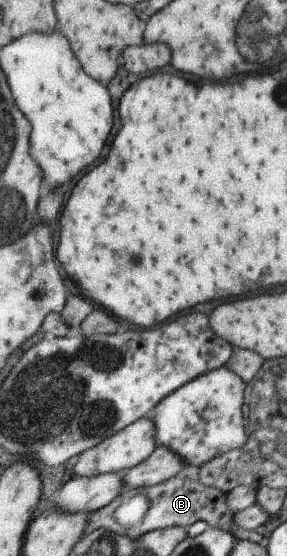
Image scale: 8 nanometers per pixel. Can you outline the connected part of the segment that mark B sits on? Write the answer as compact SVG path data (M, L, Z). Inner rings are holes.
M196 473L179 475L167 482L157 484L157 486L147 486L147 488L133 488L126 490L117 496L109 506L91 512L89 515L89 524L85 528L84 534L87 535L97 529L105 528L117 532L121 535L129 535L131 538L139 539L145 534L159 529L176 527L176 526L193 526L196 522L205 520L210 528L224 528L236 534L237 538L247 540L253 536L255 530L243 530L241 526L235 524L236 513L229 508L228 493L219 488L207 486L203 484L203 480ZM137 495L147 496L151 500L151 508L145 516L145 522L135 526L135 528L127 529L121 525L114 514L122 505L127 504L133 497Z

